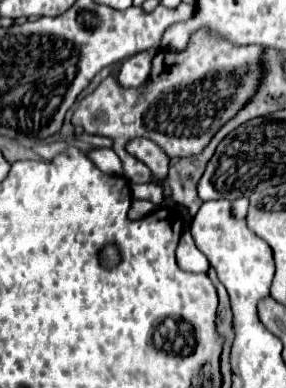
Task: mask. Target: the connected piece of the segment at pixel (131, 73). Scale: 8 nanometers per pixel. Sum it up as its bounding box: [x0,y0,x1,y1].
[119,48,159,88]

